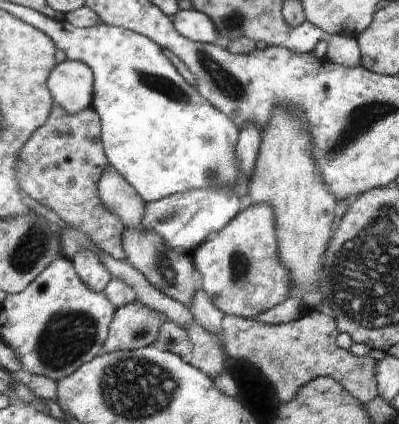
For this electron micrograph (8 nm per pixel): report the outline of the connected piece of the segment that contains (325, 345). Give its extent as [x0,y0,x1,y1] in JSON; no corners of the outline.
[221,310,380,405]

